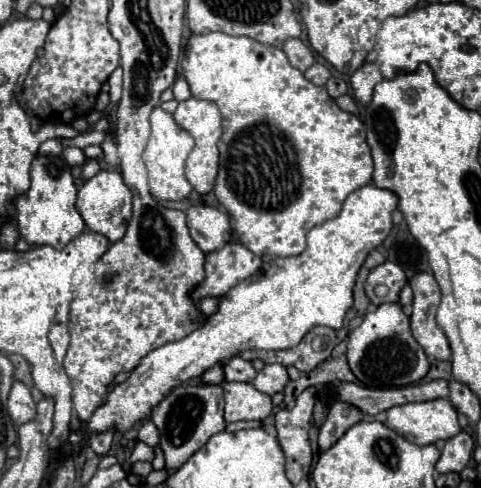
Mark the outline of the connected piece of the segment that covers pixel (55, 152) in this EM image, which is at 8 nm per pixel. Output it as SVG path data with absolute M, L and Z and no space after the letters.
M53 138L53 140L47 140L41 144L39 148L39 154L49 154L49 156L59 156L61 150L63 150L63 140L61 138Z

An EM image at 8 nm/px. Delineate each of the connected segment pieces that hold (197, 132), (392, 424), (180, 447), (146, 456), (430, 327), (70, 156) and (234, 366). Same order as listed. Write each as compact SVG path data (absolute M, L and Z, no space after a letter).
M189 98L189 100L179 102L173 118L175 118L175 122L181 128L185 128L195 138L195 148L191 150L191 154L187 158L185 176L187 176L189 184L199 194L207 194L209 190L213 190L213 184L215 184L215 178L217 178L217 168L219 168L219 150L217 150L217 142L221 138L221 115L219 108L217 108L215 102Z
M449 398L389 408L385 424L417 446L449 440L461 432L457 410Z
M181 384L179 388L173 388L171 394L153 410L151 420L161 434L159 446L165 454L165 470L175 472L199 448L203 448L213 434L225 430L227 422L223 418L223 388L219 384Z
M137 442L137 446L135 446L135 450L133 450L133 454L131 454L131 464L133 462L137 462L137 460L147 460L147 462L153 462L153 458L155 458L155 452L153 452L153 448L151 446L147 446L147 444L143 444L143 442Z
M419 272L409 280L413 290L413 314L411 332L415 340L423 346L427 356L435 360L451 360L451 348L445 332L435 322L435 312L441 300L439 286L429 272Z
M67 146L63 150L63 158L67 160L67 164L75 166L75 164L85 164L85 154L81 148L73 148L73 146Z
M233 356L223 364L223 374L225 374L225 382L253 382L255 378L255 368L251 366L251 362L243 360L241 356Z

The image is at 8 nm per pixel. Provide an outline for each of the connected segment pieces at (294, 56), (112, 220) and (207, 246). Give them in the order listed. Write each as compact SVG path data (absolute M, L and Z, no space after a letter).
M289 38L289 40L285 40L285 44L283 44L283 52L287 54L291 66L299 68L301 72L305 72L305 70L315 62L311 48L305 46L299 38Z
M101 170L79 188L77 210L91 232L107 236L109 242L117 242L123 238L131 218L131 190L125 186L123 176L117 170Z
M199 204L191 206L185 214L191 238L203 252L213 252L215 248L223 248L229 242L231 220L225 212Z

